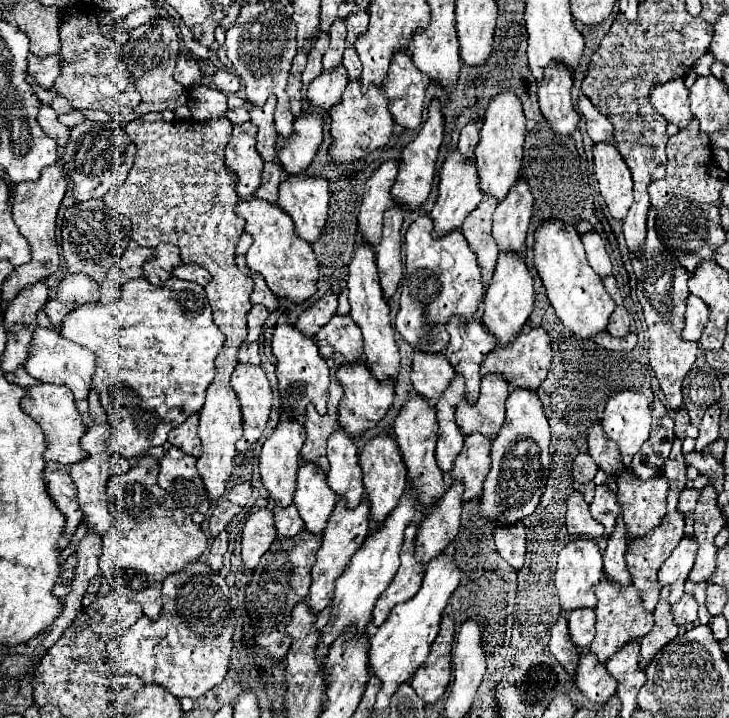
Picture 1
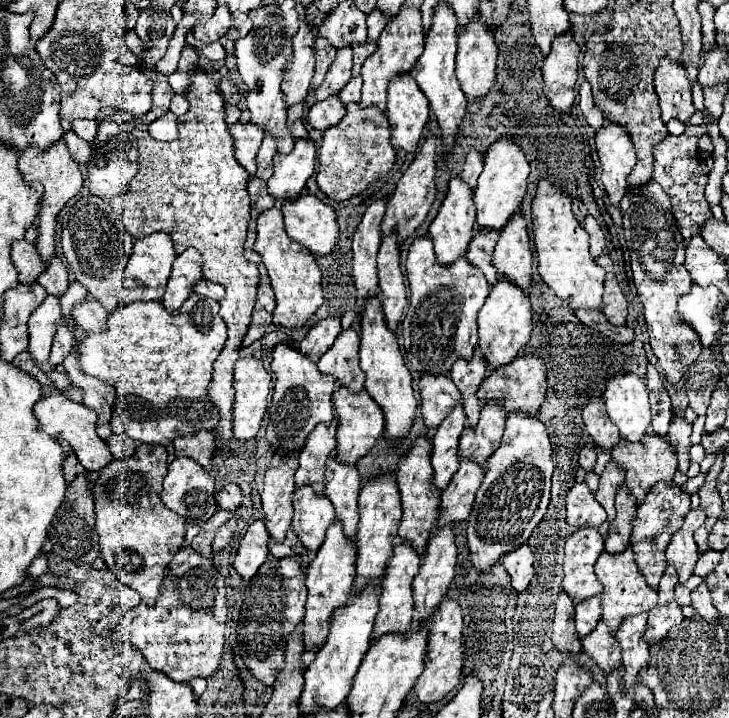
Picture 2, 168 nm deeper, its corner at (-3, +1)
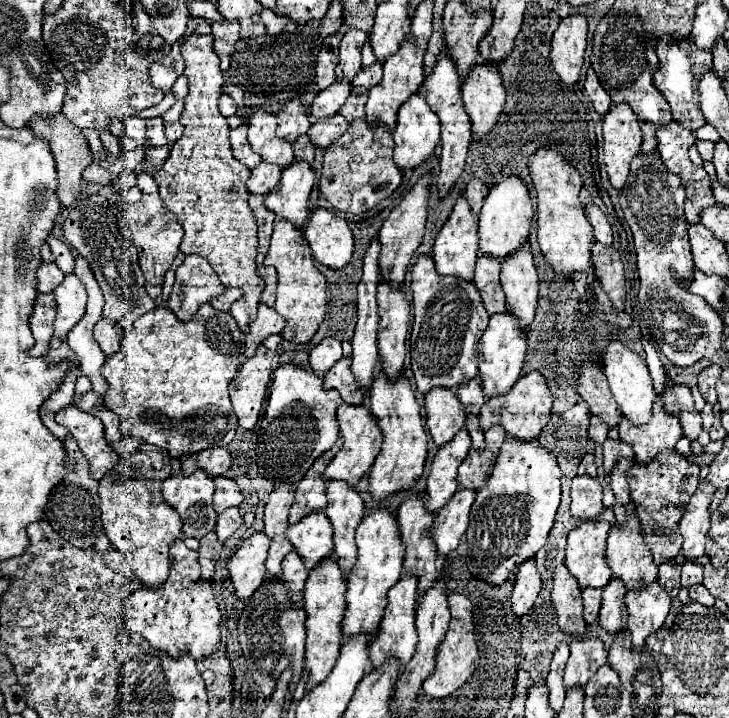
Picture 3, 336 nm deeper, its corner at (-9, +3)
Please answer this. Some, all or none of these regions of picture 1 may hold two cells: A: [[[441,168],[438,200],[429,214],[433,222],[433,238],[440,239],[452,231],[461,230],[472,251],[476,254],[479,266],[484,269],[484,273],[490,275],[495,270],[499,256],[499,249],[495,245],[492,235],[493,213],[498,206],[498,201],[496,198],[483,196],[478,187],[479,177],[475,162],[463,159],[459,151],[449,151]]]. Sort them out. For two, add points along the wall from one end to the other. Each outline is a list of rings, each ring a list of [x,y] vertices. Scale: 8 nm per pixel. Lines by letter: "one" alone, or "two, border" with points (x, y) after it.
A: two, border (484, 197), (462, 221), (461, 229)

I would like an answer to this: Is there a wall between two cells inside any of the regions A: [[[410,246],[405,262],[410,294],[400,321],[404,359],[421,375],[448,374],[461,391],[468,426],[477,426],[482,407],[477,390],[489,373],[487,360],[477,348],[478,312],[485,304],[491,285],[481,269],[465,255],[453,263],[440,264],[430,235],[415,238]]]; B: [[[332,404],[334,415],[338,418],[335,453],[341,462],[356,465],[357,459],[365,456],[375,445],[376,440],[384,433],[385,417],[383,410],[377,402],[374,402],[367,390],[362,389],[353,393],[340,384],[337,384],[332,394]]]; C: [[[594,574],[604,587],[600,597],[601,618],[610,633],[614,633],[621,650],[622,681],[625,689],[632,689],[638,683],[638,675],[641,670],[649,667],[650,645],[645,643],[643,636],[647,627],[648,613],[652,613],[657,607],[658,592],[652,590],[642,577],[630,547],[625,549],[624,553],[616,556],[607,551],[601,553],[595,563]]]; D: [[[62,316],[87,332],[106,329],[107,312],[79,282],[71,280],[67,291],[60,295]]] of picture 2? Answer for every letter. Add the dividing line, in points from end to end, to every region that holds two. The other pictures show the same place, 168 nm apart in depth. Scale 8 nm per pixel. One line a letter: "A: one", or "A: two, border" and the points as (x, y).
A: two, border (476, 347), (469, 358), (460, 356), (452, 364), (448, 373)
B: one
C: two, border (647, 614), (642, 612), (627, 616), (620, 623), (616, 633)
D: two, border (88, 295), (72, 307), (71, 315), (73, 321)

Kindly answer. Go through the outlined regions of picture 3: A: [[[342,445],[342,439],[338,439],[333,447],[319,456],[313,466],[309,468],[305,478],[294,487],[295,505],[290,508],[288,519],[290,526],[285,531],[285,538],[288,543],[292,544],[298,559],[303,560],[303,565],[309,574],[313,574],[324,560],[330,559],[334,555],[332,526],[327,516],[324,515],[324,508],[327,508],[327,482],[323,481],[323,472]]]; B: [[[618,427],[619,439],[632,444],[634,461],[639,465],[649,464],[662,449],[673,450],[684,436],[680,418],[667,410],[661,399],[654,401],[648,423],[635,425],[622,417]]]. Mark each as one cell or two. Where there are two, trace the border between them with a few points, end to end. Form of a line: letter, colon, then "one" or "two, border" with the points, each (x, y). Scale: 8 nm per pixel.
A: two, border (323, 511), (312, 511), (290, 525)
B: one

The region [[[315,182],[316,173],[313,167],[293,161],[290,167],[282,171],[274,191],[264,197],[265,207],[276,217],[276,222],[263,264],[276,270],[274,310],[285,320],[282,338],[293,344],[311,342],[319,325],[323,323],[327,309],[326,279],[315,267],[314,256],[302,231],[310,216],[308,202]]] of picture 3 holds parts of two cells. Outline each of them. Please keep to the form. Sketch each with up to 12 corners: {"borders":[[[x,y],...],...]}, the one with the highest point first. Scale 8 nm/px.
{"borders":[[[307,163],[285,168],[265,207],[302,230],[316,173]],[[274,223],[263,262],[277,275],[282,338],[311,342],[325,276],[302,230]]]}

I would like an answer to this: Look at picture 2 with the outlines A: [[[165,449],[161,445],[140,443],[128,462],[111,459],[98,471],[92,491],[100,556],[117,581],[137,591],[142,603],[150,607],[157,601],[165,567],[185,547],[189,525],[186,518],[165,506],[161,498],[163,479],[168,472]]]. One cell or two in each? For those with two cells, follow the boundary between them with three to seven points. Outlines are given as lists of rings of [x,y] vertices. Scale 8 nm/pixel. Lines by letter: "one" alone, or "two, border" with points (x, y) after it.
A: one

